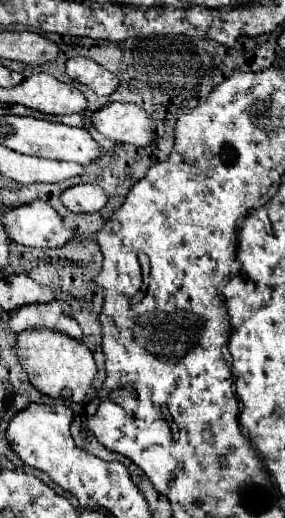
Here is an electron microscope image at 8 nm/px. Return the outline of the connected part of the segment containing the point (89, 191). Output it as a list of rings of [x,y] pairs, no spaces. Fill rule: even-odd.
[[[80,183],[80,185],[68,187],[60,195],[60,201],[66,209],[70,209],[74,213],[96,213],[106,205],[108,195],[98,185]]]

